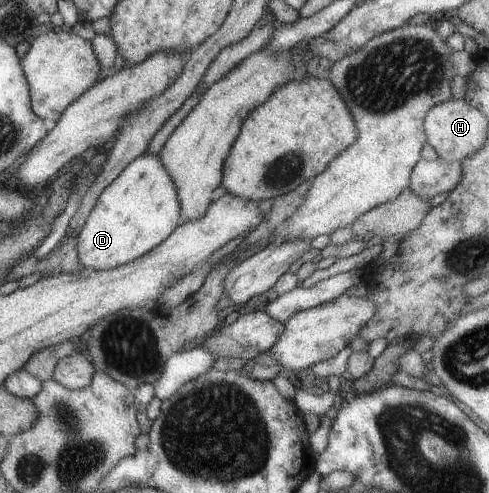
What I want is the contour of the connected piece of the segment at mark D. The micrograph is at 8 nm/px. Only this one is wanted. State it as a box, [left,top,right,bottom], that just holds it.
[76,153,181,270]

